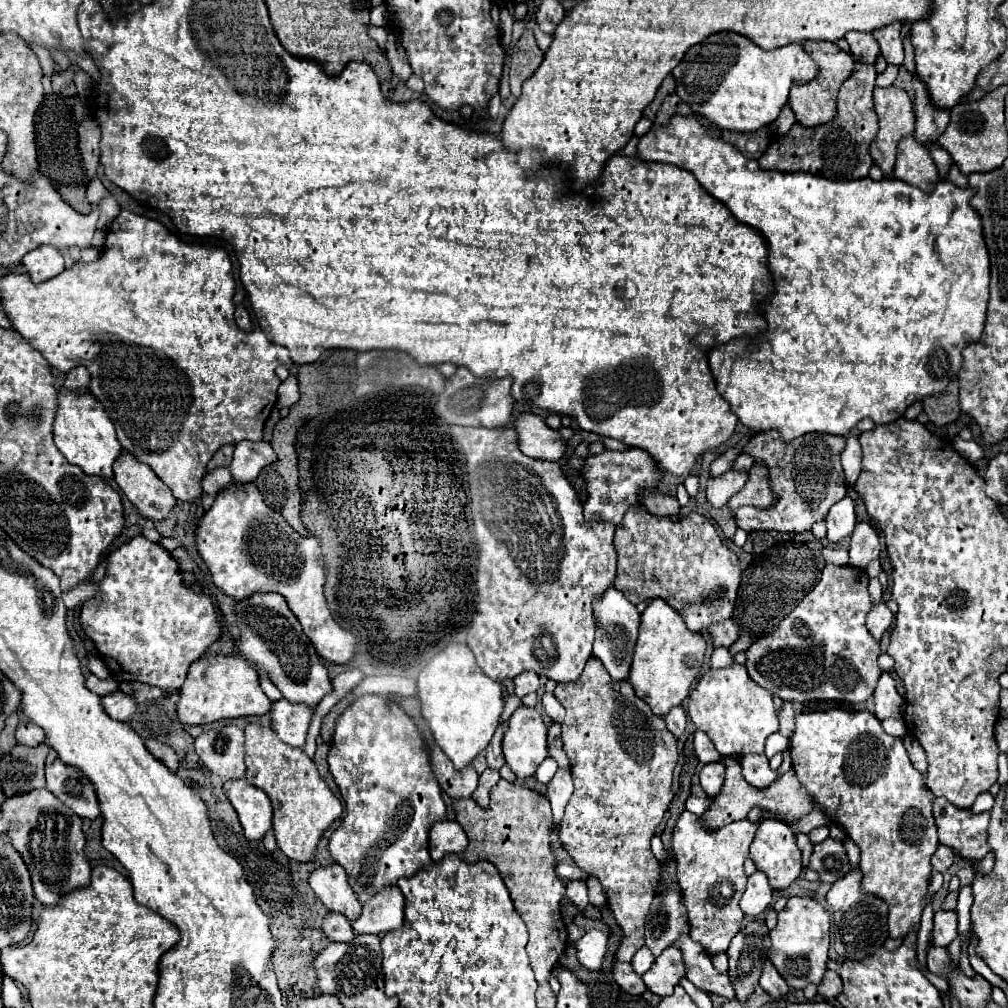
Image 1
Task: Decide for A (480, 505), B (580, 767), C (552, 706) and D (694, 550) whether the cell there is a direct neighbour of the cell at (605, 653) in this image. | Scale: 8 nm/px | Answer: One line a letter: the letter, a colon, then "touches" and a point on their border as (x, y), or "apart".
A: touches (594, 615)
B: touches (606, 669)
C: apart
D: touches (623, 594)

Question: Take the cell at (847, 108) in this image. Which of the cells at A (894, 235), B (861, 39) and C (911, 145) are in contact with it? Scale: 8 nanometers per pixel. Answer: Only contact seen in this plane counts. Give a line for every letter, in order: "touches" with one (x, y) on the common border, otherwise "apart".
A: touches (808, 173)
B: touches (863, 62)
C: apart

